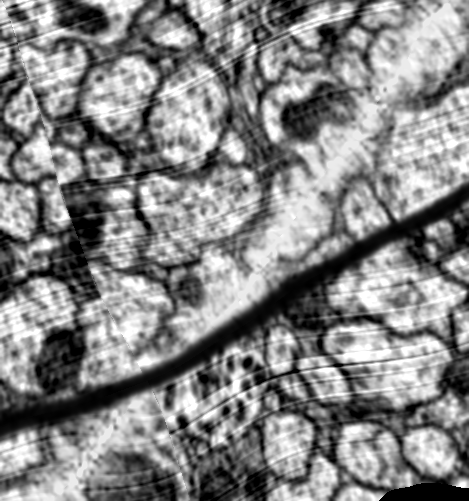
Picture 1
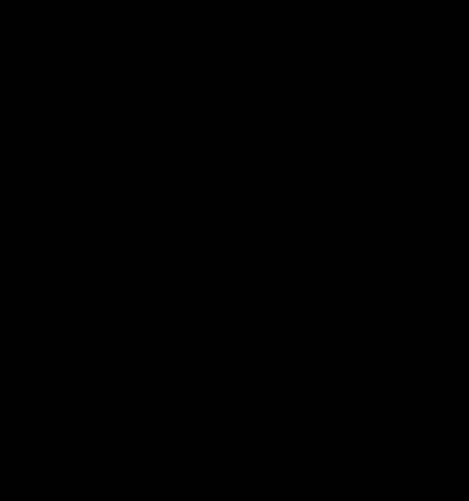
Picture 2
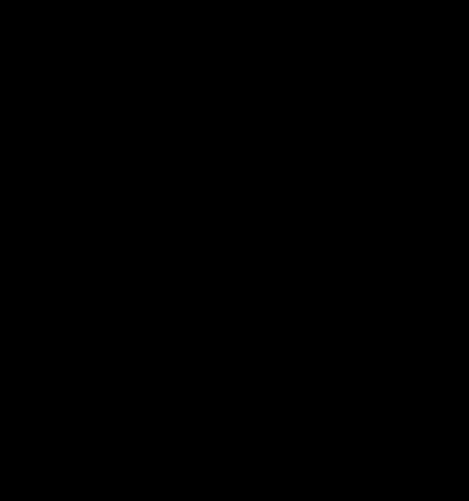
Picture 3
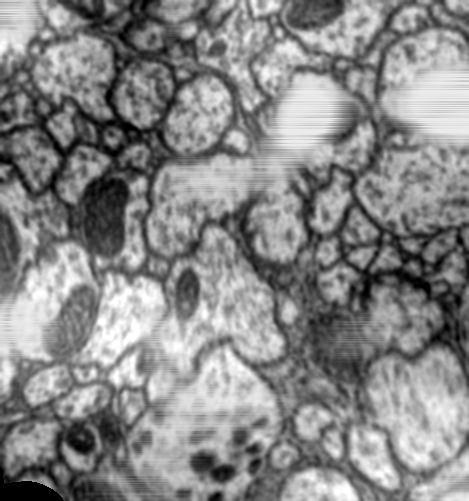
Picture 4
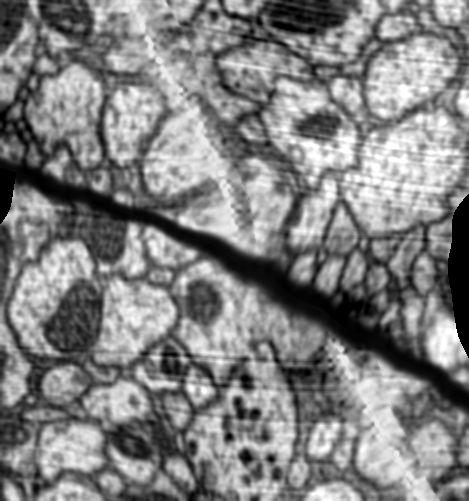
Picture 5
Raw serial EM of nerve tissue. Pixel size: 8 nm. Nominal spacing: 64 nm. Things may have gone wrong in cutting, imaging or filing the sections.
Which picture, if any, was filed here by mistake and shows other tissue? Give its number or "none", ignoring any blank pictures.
none

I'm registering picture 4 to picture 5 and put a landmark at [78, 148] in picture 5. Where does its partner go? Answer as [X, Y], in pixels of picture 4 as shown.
[90, 108]

